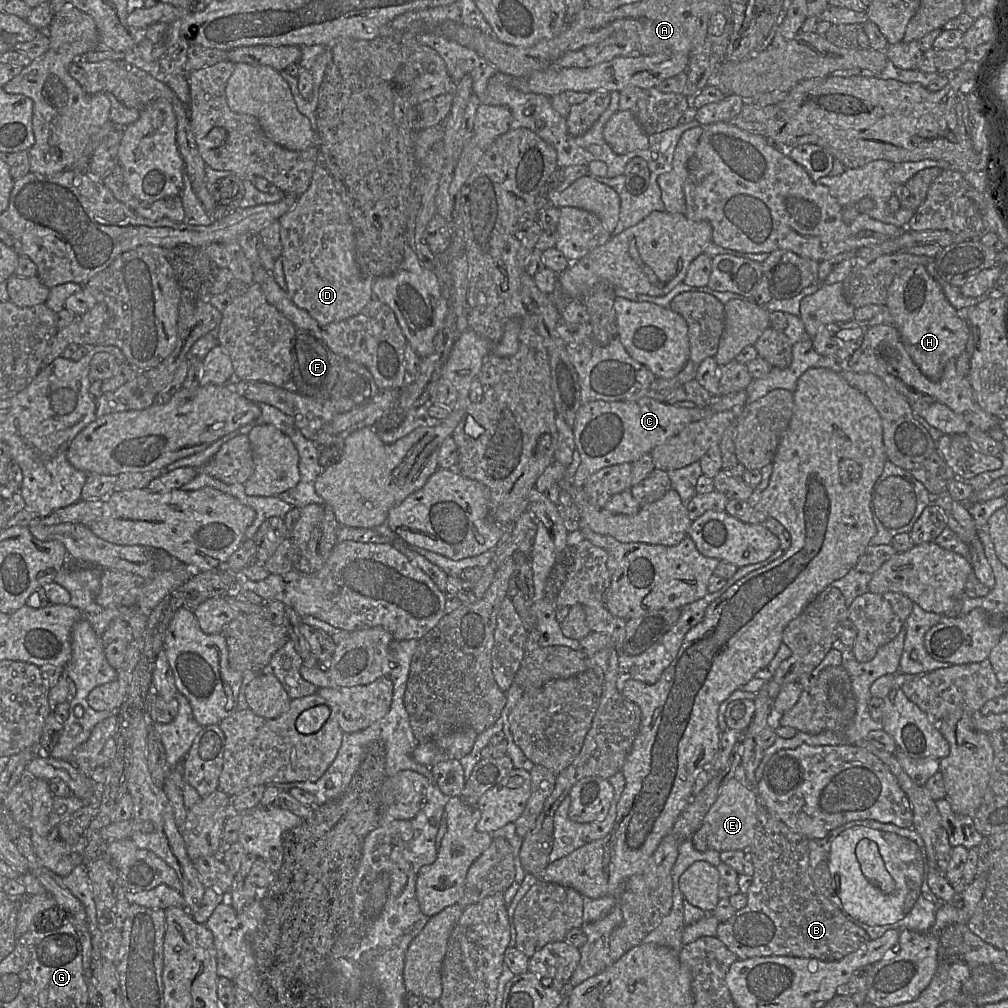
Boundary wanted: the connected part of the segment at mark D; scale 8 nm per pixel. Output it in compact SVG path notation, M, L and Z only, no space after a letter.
M322 161L314 168L309 188L299 196L295 207L282 215L278 221L287 294L294 304L306 310L322 325L340 322L358 315L373 299L372 286L375 278L363 275L358 267L355 258L355 231L348 209Z

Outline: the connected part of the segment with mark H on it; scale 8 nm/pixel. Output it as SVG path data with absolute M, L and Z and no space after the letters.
M924 265L910 266L894 277L888 289L886 306L906 351L921 373L932 381L940 380L946 364L964 352L969 323L960 317L959 311L950 304Z

